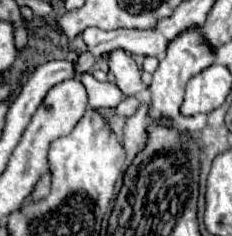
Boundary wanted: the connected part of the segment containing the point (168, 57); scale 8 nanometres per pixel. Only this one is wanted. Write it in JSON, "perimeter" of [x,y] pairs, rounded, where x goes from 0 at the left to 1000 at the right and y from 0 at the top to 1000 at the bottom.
{"perimeter":[[[810,127],[810,136],[776,144],[767,161],[750,161],[724,186],[724,212],[716,212],[707,246],[690,246],[690,271],[681,271],[681,288],[672,288],[664,322],[655,322],[655,356],[647,356],[655,441],[647,441],[638,492],[664,500],[664,508],[776,492],[776,449],[784,449],[802,347],[836,314],[862,314],[914,263],[922,263],[922,220],[905,212],[905,195],[888,195],[888,178],[879,178],[879,161],[862,153],[853,127]]]}

